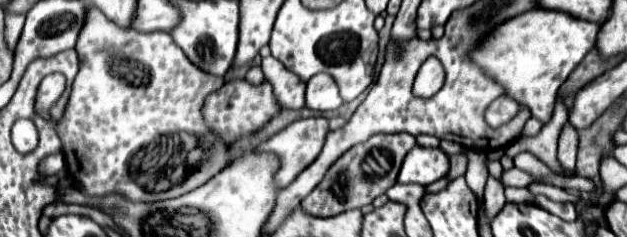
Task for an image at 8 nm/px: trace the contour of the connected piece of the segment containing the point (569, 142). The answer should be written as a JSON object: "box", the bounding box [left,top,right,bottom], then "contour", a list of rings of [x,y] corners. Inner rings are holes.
{"box":[558,123,578,177],"contour":[[[566,123],[558,137],[558,161],[564,165],[566,177],[572,177],[576,153],[578,153],[578,131]]]}

